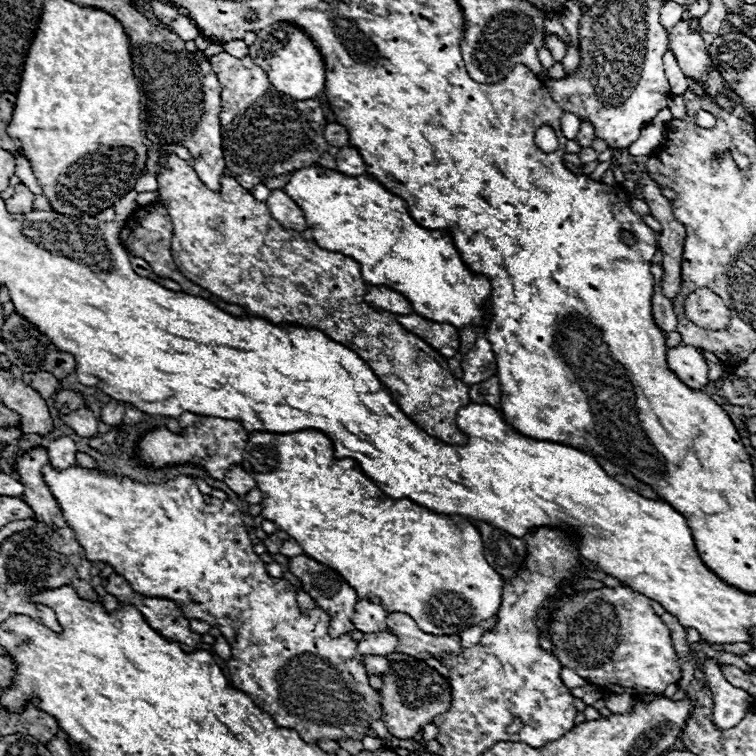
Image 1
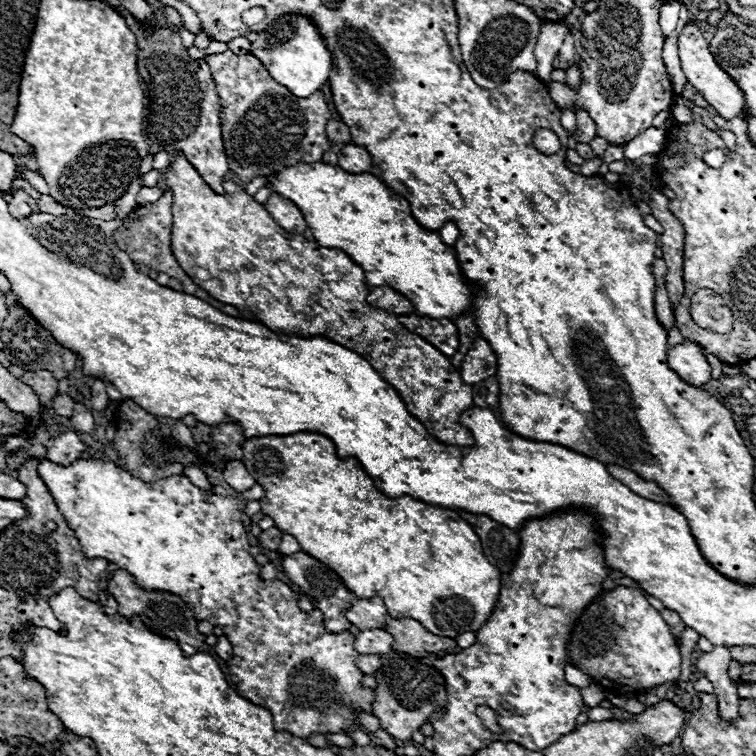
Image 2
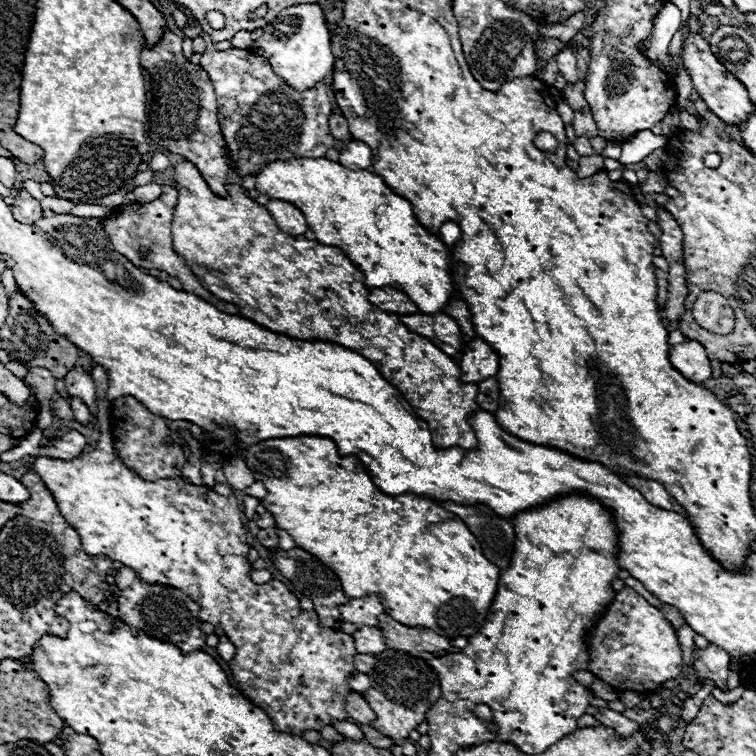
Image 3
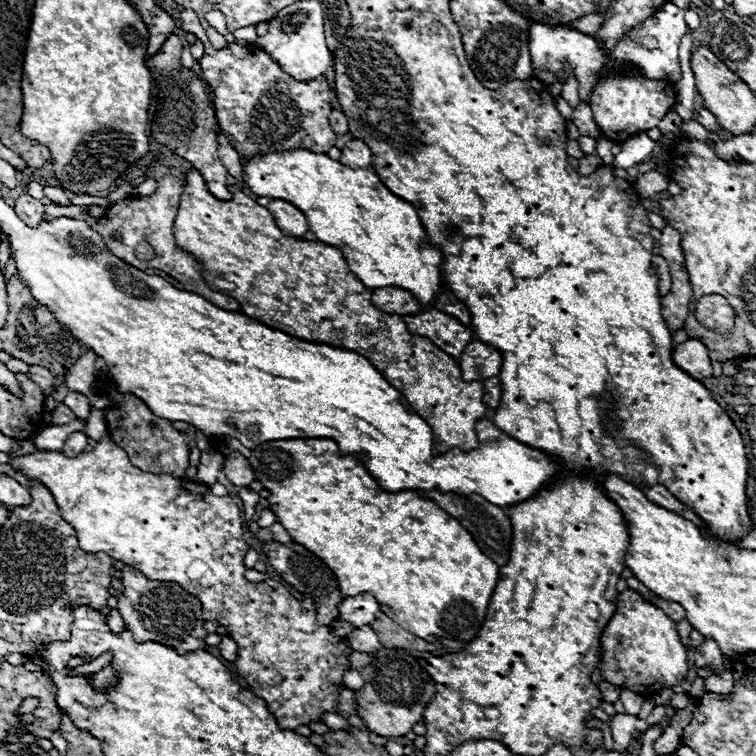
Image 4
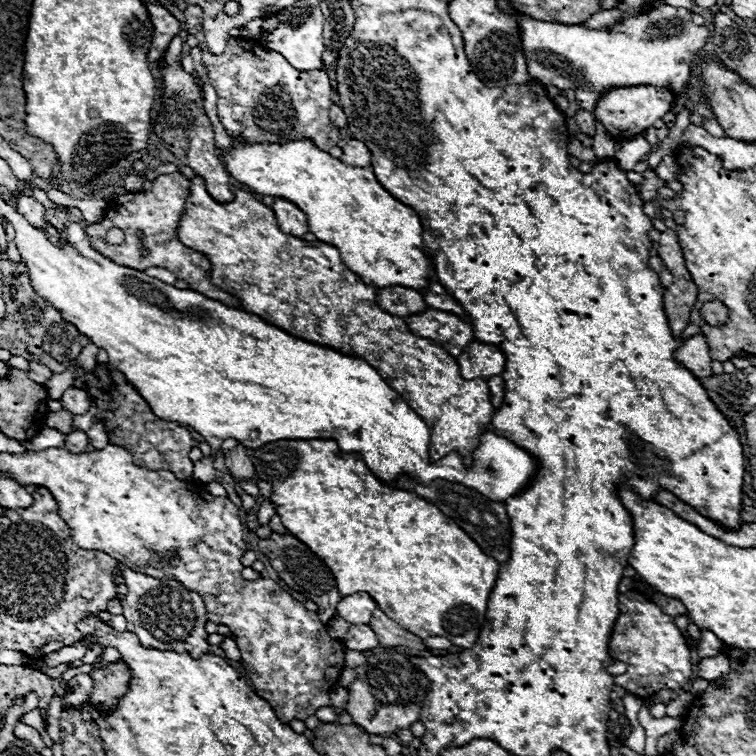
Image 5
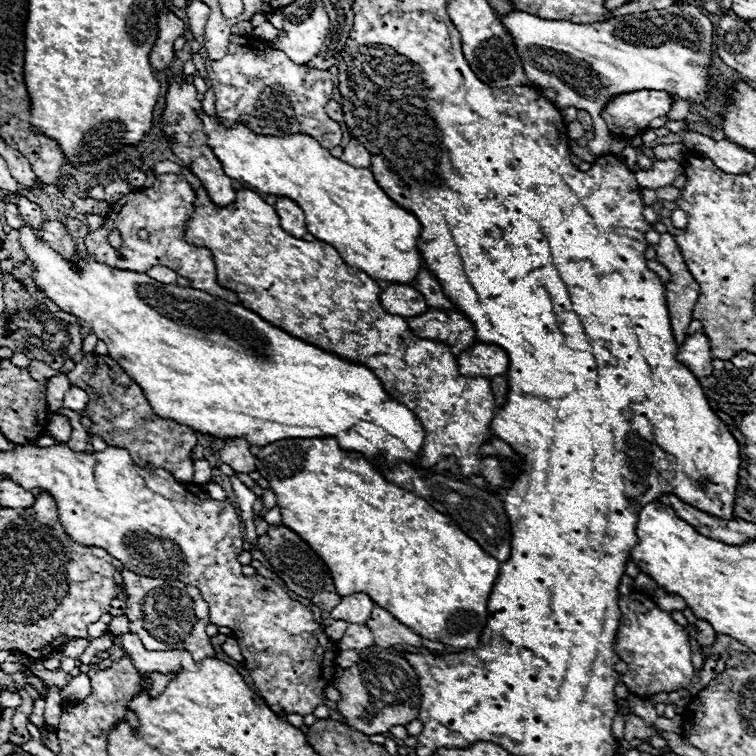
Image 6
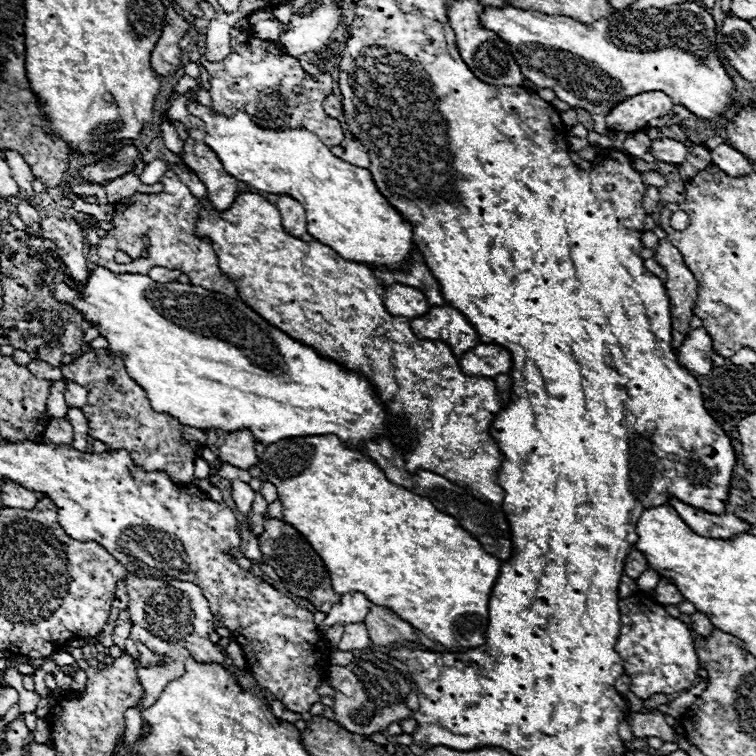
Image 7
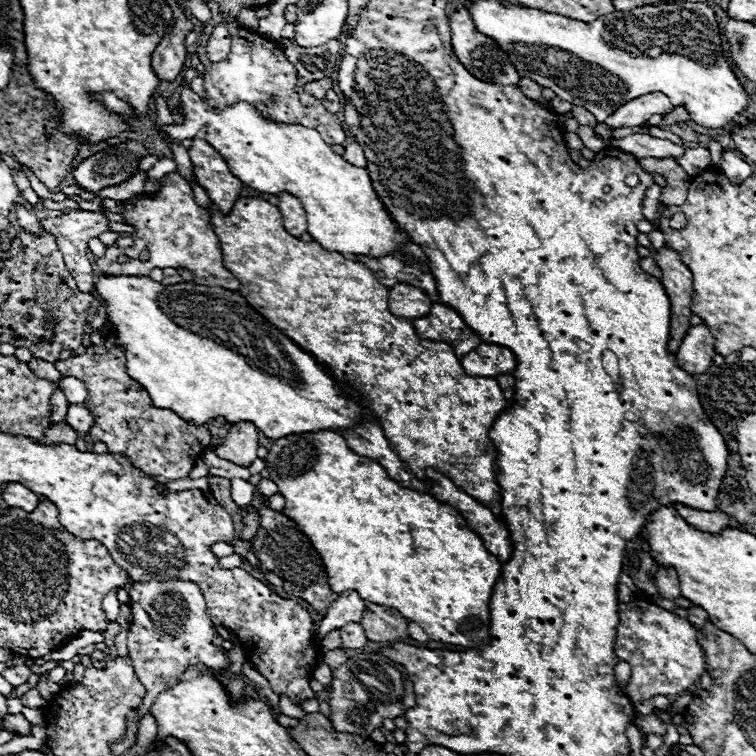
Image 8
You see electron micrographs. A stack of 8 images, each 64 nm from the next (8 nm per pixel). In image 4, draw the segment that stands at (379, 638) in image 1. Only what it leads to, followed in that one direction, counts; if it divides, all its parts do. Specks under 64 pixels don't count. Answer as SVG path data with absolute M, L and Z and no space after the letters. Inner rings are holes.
M370 626L354 628L348 634L348 642L352 644L352 650L364 652L364 654L372 654L372 652L378 652L382 648L382 644L378 640L378 634Z

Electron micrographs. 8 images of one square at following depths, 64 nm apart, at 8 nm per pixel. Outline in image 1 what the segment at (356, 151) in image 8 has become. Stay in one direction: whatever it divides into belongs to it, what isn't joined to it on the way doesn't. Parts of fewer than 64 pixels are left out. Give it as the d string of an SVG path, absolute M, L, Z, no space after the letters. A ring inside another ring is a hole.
M352 146L340 148L340 152L336 154L336 164L338 164L336 170L346 176L364 176L366 174L366 164L360 152L356 152L356 148Z

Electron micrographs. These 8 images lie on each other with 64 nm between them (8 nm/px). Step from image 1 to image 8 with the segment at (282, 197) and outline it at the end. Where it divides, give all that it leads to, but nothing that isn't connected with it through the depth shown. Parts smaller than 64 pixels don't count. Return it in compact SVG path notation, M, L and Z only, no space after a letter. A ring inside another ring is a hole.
M282 192L278 202L278 210L282 212L282 220L284 220L284 228L292 234L292 236L300 236L306 232L306 212L300 204L298 198L294 198L288 192Z

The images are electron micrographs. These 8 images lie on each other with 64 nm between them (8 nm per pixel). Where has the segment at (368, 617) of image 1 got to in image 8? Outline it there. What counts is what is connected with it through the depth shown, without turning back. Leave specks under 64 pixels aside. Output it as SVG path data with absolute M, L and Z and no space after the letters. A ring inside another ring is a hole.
M354 590L342 592L338 600L330 604L326 616L322 618L318 626L318 636L326 636L328 632L342 628L348 622L360 622L364 616L364 608L366 608L366 602L360 598L358 592Z

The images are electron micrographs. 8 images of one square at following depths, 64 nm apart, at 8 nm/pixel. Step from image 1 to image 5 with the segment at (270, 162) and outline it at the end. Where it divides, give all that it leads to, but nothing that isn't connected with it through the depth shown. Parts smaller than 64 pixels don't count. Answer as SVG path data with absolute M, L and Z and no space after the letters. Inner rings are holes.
M246 38L228 42L220 56L212 54L206 44L202 52L208 82L218 94L218 118L232 138L242 138L246 144L314 140L314 144L326 152L338 144L338 128L328 118L332 88L326 70L300 72L278 52L270 52L256 40Z

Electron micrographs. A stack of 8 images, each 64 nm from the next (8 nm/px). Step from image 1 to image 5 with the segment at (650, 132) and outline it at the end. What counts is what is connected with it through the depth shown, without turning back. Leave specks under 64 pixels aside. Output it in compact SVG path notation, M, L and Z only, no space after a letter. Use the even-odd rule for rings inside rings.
M640 134L630 140L624 140L622 148L614 154L614 158L616 158L616 164L620 164L620 168L632 170L634 164L638 164L650 154L650 150L652 150L652 144Z

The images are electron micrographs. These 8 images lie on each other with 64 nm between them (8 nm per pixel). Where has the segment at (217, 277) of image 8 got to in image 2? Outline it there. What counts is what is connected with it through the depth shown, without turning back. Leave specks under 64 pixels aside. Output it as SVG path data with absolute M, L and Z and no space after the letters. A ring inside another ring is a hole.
M164 192L160 200L152 202L152 204L146 204L146 206L138 206L134 208L124 224L114 232L114 240L116 240L116 246L120 250L124 250L134 262L144 262L148 268L156 270L156 272L162 272L162 274L168 274L170 278L176 278L182 282L184 286L184 292L186 294L192 294L192 296L198 296L206 302L210 302L212 306L216 306L220 312L226 312L226 314L232 314L232 316L240 316L240 310L230 306L230 304L222 304L218 302L216 298L212 298L206 290L202 290L200 286L196 286L192 282L192 278L188 278L184 274L184 270L178 266L172 250L170 250L170 234L172 234L172 212L170 212L170 206L172 206L172 194L170 192Z

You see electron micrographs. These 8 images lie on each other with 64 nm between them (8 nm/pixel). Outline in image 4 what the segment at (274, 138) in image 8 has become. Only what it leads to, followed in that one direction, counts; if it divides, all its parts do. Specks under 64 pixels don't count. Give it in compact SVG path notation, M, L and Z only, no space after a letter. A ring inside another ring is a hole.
M290 150L290 152L270 152L264 156L256 156L244 164L246 174L246 186L258 194L268 198L280 198L288 200L290 204L296 204L306 214L310 230L316 234L316 238L324 244L332 244L342 250L344 258L348 260L348 266L364 286L368 288L384 288L384 286L396 286L396 288L408 288L408 292L414 292L416 300L424 304L424 308L434 308L432 300L440 296L440 288L444 288L444 278L440 272L442 264L442 252L438 246L428 242L426 230L420 224L420 218L412 204L392 194L382 180L366 168L352 170L338 160L328 158L326 154L314 154L308 150Z

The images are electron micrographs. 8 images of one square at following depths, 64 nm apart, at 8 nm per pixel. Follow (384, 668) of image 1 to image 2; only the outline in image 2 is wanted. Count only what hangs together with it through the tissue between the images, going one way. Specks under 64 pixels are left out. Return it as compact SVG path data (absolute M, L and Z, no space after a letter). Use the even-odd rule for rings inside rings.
M360 654L356 664L364 674L374 674L382 668L382 658L376 656L376 654Z

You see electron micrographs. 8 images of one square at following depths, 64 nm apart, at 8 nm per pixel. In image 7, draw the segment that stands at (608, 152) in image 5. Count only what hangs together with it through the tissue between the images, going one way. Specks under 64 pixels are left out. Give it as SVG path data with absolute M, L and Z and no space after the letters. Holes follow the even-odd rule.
M696 2L662 10L618 10L590 26L566 16L544 16L514 6L486 6L482 22L508 42L526 80L536 88L552 88L558 100L590 112L594 130L602 136L610 136L604 118L618 102L650 90L666 92L674 104L682 104L706 120L718 118L724 108L734 104L734 84L716 54L714 18Z

